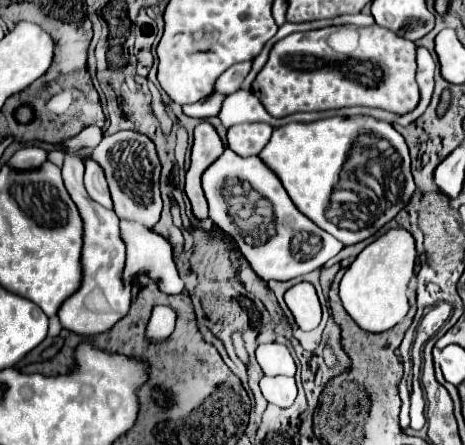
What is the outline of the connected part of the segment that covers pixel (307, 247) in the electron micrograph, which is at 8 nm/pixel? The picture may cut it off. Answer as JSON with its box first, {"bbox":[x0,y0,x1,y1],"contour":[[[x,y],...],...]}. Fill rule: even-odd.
{"bbox":[201,150,343,282],"contour":[[[225,150],[205,170],[201,182],[209,202],[209,218],[219,230],[237,242],[237,248],[247,258],[253,272],[265,282],[291,280],[313,272],[343,248],[339,240],[315,226],[295,208],[279,178],[261,162],[259,156],[243,158],[233,150]],[[221,198],[227,204],[225,220],[221,214]]]}

